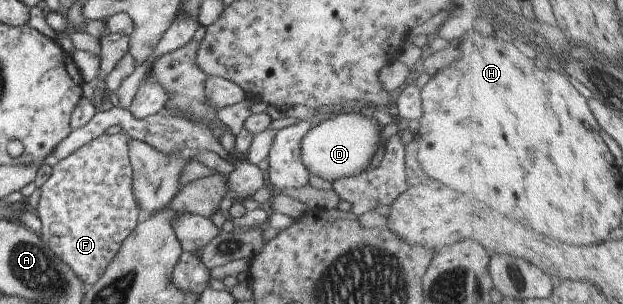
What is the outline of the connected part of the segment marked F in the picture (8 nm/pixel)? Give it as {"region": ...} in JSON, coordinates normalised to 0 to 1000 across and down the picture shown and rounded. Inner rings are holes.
{"region":[[[197,428],[185,444],[162,441],[83,543],[83,572],[64,615],[64,655],[53,691],[67,737],[61,763],[75,816],[133,931],[144,944],[169,895],[196,796],[225,734],[225,688],[212,641],[213,566],[205,516],[205,457]]]}

